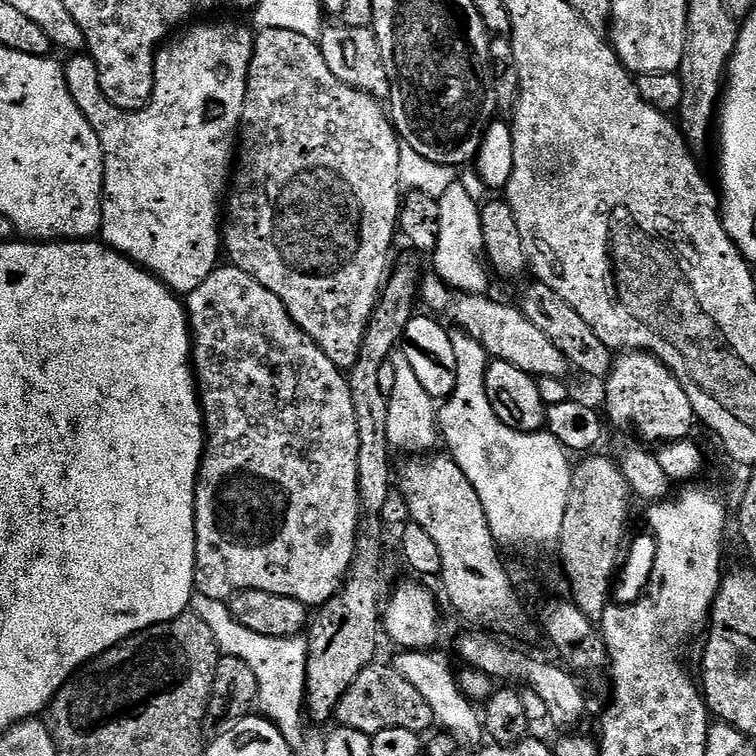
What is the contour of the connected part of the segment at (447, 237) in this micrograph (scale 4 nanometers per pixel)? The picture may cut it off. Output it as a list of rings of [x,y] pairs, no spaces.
[[[452,184],[444,193],[439,193],[440,225],[438,226],[438,246],[431,253],[430,260],[435,275],[449,289],[461,294],[484,294],[489,290],[489,269],[486,267],[484,243],[482,242],[482,218],[480,204],[460,184]]]

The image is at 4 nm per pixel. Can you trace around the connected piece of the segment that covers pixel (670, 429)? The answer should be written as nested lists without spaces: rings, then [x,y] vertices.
[[[635,350],[621,351],[612,361],[612,370],[604,386],[603,411],[609,425],[633,428],[642,439],[655,446],[687,440],[693,435],[692,424],[695,425],[697,419],[690,398],[686,398],[686,390],[682,390],[678,378],[674,378],[671,370],[656,356]]]

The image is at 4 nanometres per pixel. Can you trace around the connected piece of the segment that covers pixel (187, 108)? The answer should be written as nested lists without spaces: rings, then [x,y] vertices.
[[[200,22],[192,26],[197,26],[197,28],[189,27],[187,29],[189,32],[185,36],[177,35],[175,39],[165,43],[157,51],[152,97],[141,112],[118,110],[104,97],[98,82],[98,70],[93,66],[91,59],[87,55],[73,55],[69,59],[72,61],[63,65],[66,86],[70,90],[70,98],[74,98],[74,102],[78,102],[78,110],[82,110],[82,114],[86,118],[86,122],[90,122],[94,134],[98,134],[98,142],[102,146],[102,154],[104,155],[104,209],[102,210],[102,222],[98,233],[99,239],[107,244],[113,252],[122,253],[126,259],[133,260],[135,264],[139,264],[144,271],[151,272],[170,291],[177,294],[187,294],[198,290],[198,286],[202,286],[202,282],[206,282],[206,278],[210,278],[210,274],[222,260],[222,197],[229,187],[230,173],[234,168],[234,149],[238,144],[240,119],[246,102],[248,67],[252,61],[252,46],[254,43],[253,33],[251,31],[248,33],[240,24],[204,23],[208,22]]]

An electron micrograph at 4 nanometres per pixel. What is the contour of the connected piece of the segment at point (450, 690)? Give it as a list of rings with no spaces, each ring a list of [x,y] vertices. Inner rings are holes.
[[[397,651],[394,667],[398,674],[402,676],[411,685],[418,688],[419,693],[426,700],[427,705],[433,710],[433,718],[437,725],[444,728],[443,731],[456,741],[457,745],[464,744],[479,745],[484,740],[485,721],[482,719],[481,713],[475,712],[473,701],[464,695],[460,688],[457,675],[451,672],[438,657],[434,656],[431,651]]]

